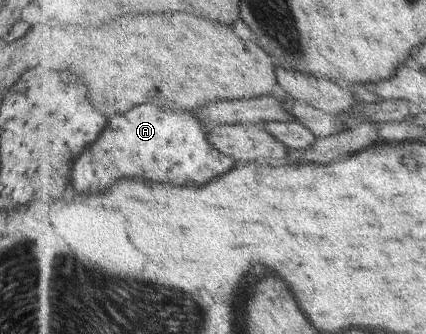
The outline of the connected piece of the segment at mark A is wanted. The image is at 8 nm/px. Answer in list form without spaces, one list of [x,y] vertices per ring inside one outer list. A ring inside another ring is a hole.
[[[158,105],[134,106],[132,111],[126,114],[118,114],[110,120],[112,124],[108,130],[102,130],[98,136],[98,142],[82,152],[78,156],[78,162],[74,162],[72,170],[72,186],[76,192],[82,194],[100,194],[110,190],[116,180],[120,178],[144,178],[144,180],[156,180],[156,182],[166,182],[166,184],[176,184],[176,186],[186,186],[186,180],[194,182],[196,186],[204,186],[212,182],[212,178],[218,178],[222,174],[228,174],[230,168],[238,164],[235,158],[223,155],[213,148],[210,141],[198,142],[198,138],[204,138],[204,125],[196,119],[192,112],[179,111],[174,109],[164,109]]]

